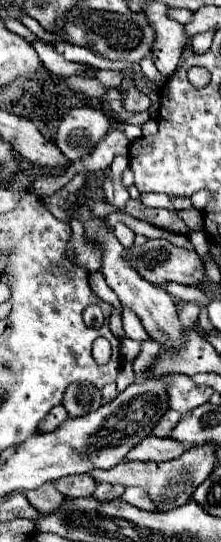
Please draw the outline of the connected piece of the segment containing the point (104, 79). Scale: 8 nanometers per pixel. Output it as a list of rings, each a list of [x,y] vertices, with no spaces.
[[[98,72],[96,78],[104,88],[118,88],[122,84],[122,72]]]

